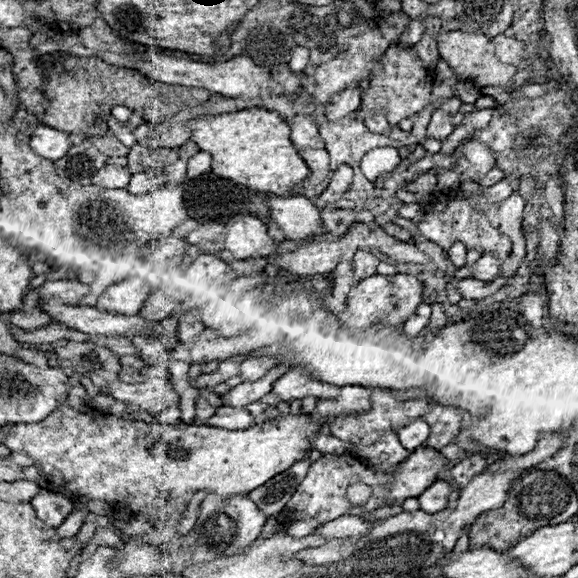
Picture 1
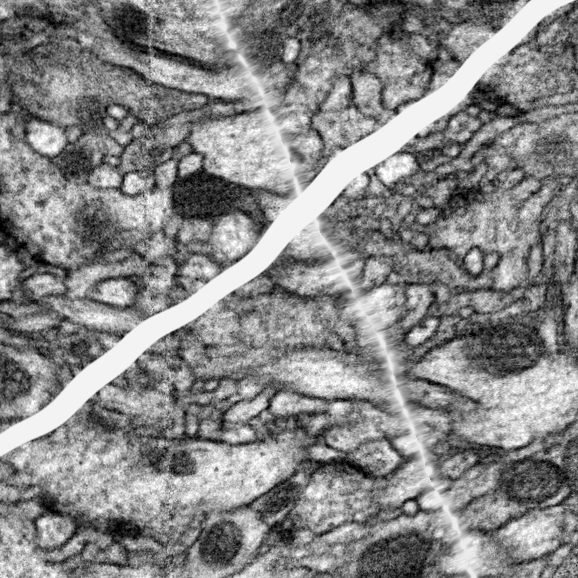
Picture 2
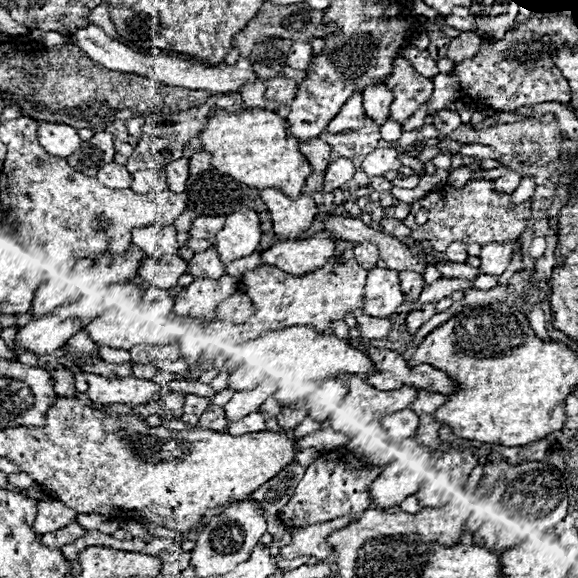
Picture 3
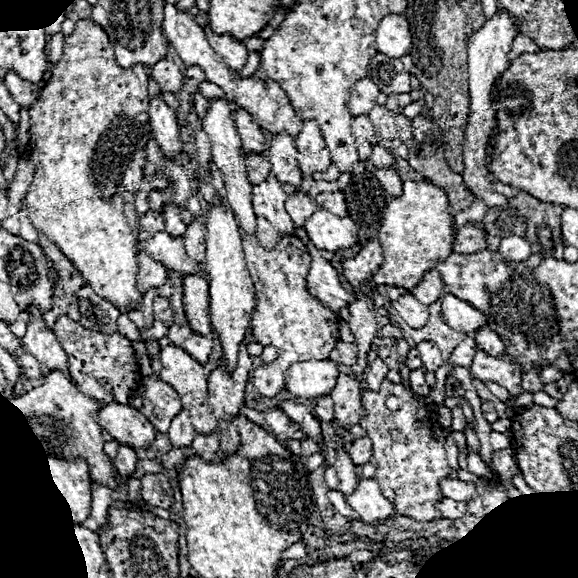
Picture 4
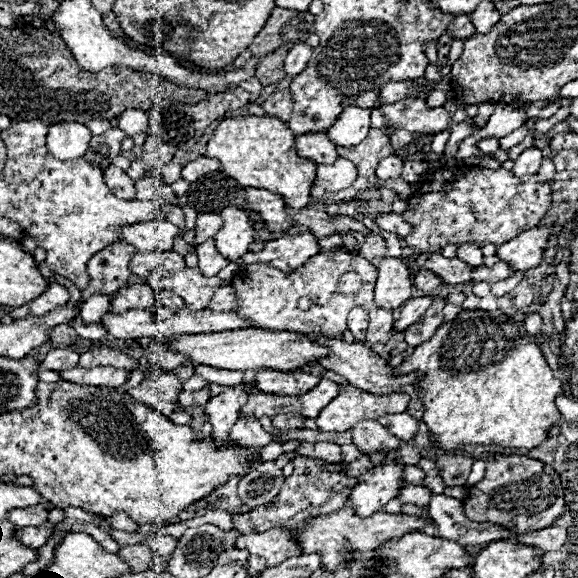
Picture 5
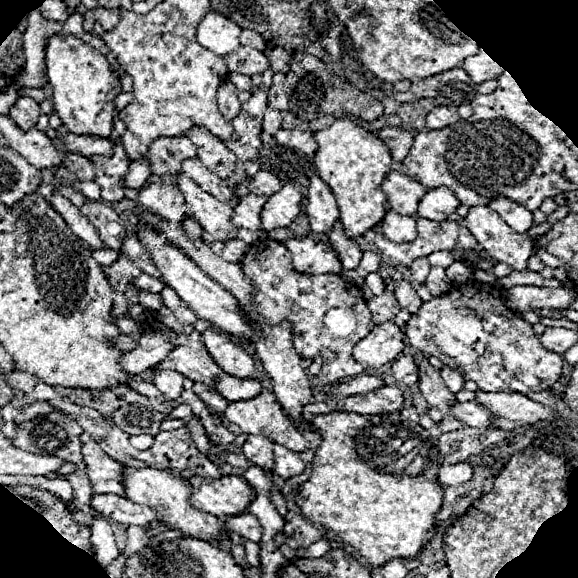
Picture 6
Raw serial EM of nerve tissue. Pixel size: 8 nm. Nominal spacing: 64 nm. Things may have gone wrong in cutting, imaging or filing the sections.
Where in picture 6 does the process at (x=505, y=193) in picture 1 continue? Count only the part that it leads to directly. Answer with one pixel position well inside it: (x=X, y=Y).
(x=557, y=340)

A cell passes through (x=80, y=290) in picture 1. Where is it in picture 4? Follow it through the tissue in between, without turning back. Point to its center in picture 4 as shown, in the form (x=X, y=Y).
(x=234, y=54)

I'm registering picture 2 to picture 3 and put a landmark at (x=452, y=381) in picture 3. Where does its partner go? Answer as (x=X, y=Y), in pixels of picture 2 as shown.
(x=451, y=395)

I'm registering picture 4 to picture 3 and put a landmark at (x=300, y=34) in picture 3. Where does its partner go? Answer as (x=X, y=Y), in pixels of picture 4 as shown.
(x=536, y=246)

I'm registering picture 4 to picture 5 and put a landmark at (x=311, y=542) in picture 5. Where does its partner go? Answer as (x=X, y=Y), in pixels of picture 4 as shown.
(x=54, y=372)

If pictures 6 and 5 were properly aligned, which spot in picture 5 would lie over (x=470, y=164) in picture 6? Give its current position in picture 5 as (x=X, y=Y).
(x=349, y=77)

